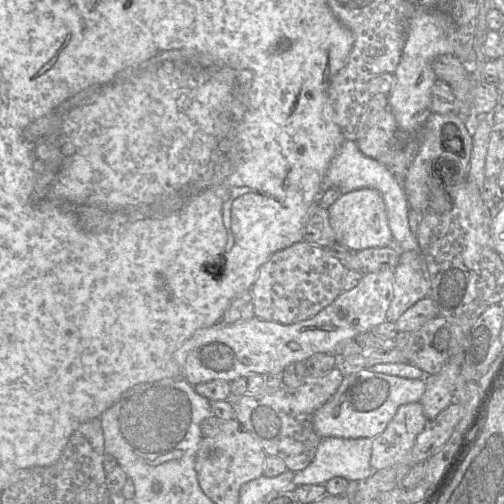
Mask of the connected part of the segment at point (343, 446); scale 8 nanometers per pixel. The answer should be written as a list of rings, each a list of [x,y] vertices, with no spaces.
[[[321,438],[312,462],[303,470],[294,472],[292,487],[302,485],[322,484],[334,477],[343,477],[348,481],[363,481],[367,479],[374,470],[370,466],[372,452],[371,438]]]

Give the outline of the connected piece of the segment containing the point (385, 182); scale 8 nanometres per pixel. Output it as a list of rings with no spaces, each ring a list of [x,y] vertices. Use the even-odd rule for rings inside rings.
[[[345,140],[333,157],[321,184],[321,191],[338,188],[342,195],[348,192],[371,188],[378,191],[385,203],[388,225],[396,247],[400,251],[419,251],[417,237],[411,232],[408,215],[409,204],[401,180],[377,160],[364,155],[353,140]]]

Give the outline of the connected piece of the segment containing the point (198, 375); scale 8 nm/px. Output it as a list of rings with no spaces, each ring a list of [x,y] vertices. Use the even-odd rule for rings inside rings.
[[[394,269],[363,274],[354,288],[342,291],[315,316],[298,323],[284,325],[254,316],[231,325],[219,321],[201,329],[176,352],[176,360],[182,367],[182,378],[193,387],[213,380],[230,383],[247,374],[282,372],[291,363],[305,361],[315,353],[333,353],[339,342],[369,332],[386,320],[393,298],[394,279]]]

